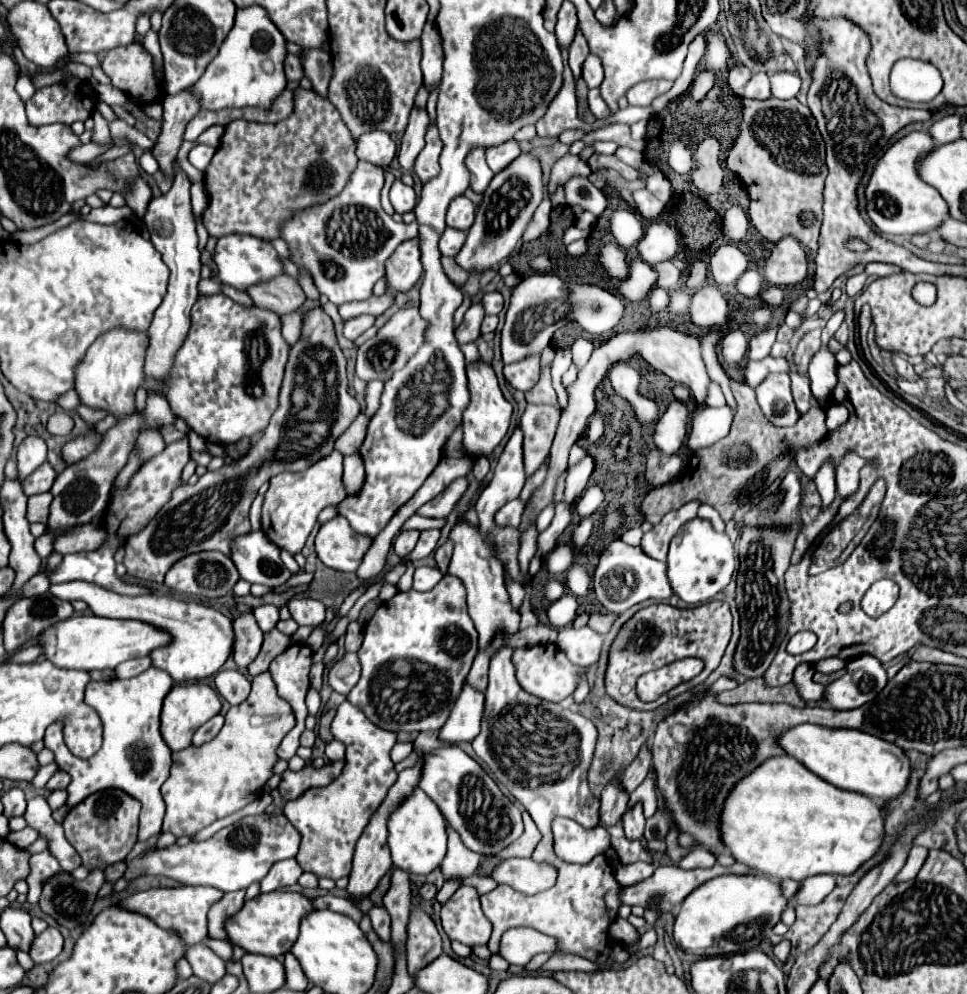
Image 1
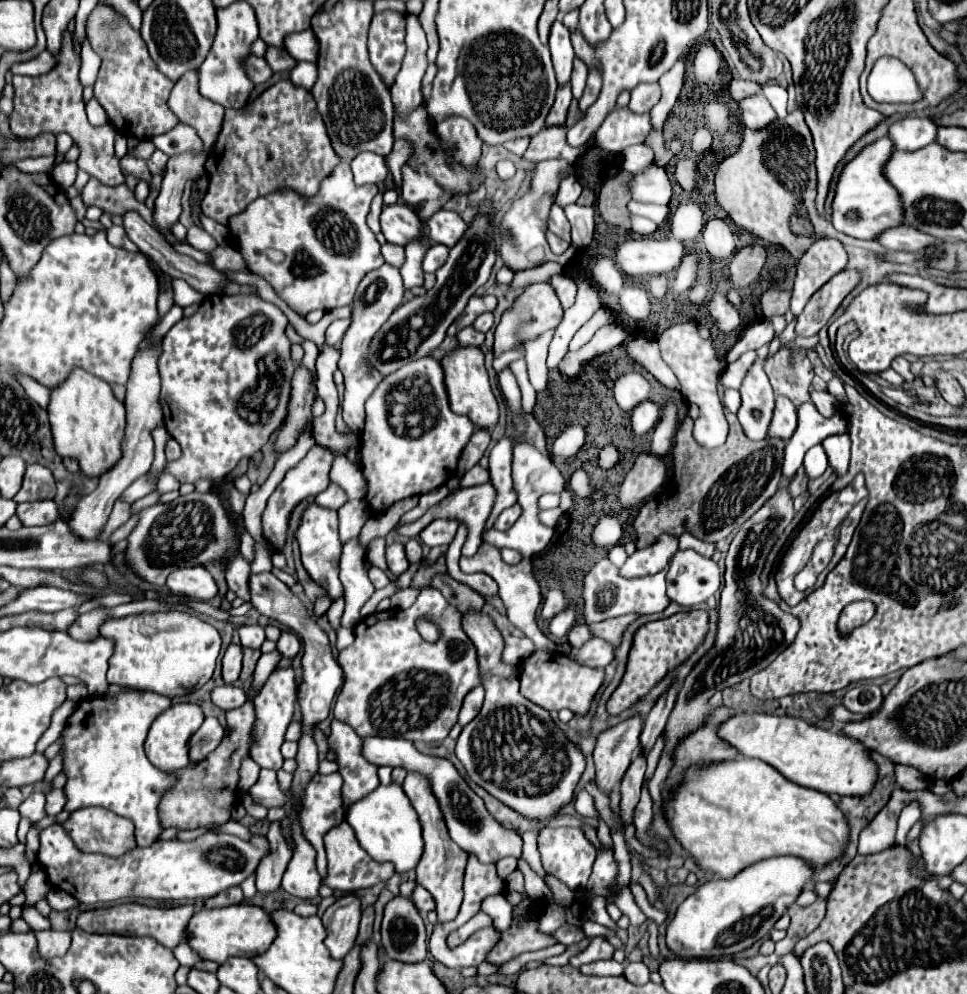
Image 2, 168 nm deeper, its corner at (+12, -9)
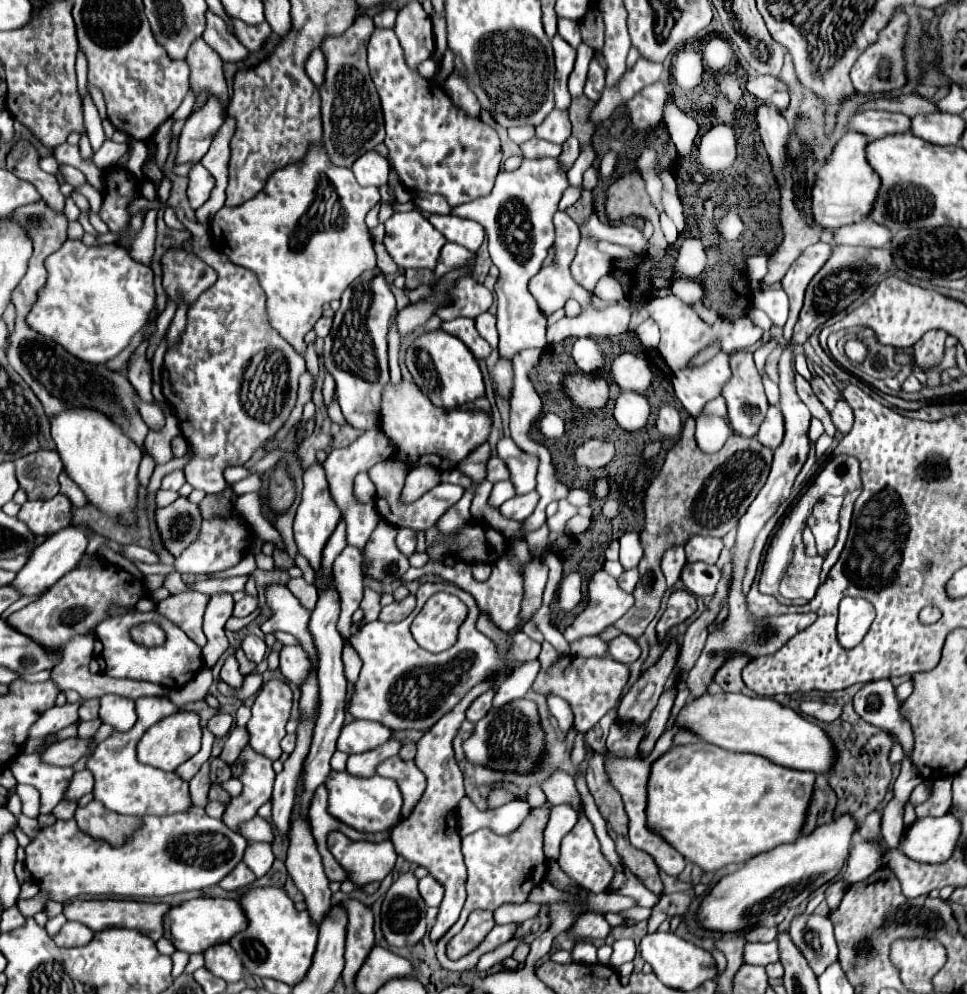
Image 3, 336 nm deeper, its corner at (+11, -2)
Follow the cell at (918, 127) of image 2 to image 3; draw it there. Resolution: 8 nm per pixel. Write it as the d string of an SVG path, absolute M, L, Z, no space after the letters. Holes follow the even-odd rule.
M878 109L862 111L850 123L850 129L868 135L868 139L880 139L892 133L908 133L910 127L912 127L912 121L908 115L878 111Z

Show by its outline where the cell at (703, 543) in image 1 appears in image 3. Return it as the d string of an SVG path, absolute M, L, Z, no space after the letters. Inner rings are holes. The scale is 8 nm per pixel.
M694 561L694 563L684 563L684 569L680 573L680 581L682 585L686 587L688 593L692 595L700 595L700 597L706 597L706 595L714 595L716 593L716 585L720 581L722 573L716 565L708 565L708 563L700 563L700 561Z

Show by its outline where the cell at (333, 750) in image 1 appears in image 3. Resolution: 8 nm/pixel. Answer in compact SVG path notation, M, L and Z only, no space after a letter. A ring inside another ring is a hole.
M352 721L344 725L344 729L341 730L336 749L348 755L364 753L368 749L384 745L384 741L390 741L392 737L394 731L376 721Z

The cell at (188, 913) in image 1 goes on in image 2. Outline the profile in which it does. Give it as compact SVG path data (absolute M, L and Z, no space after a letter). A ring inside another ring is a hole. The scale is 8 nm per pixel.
M119 904L111 908L87 910L77 916L77 928L91 934L129 934L129 936L151 936L165 948L175 948L187 938L187 922L191 920L195 908L185 904L177 908L149 908L141 904Z

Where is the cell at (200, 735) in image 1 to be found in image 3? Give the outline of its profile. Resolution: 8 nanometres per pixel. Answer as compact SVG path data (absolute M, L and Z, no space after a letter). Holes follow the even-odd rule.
M216 713L216 715L212 715L212 717L208 719L206 727L208 727L208 731L210 731L214 737L224 737L224 735L230 731L232 719L234 719L234 717L228 715L228 713Z

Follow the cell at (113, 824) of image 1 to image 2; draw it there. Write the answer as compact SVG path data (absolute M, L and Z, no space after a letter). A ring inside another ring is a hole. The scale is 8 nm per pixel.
M81 808L75 810L67 822L63 822L63 828L69 832L73 842L81 852L99 852L105 856L123 856L125 852L133 850L137 846L135 842L135 826L131 820L115 816L113 812L107 812L103 808Z

